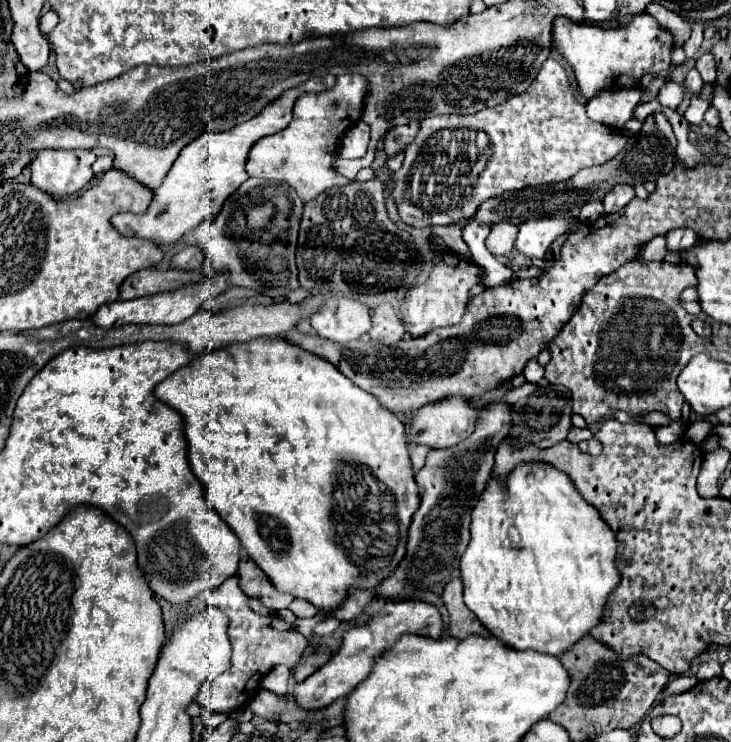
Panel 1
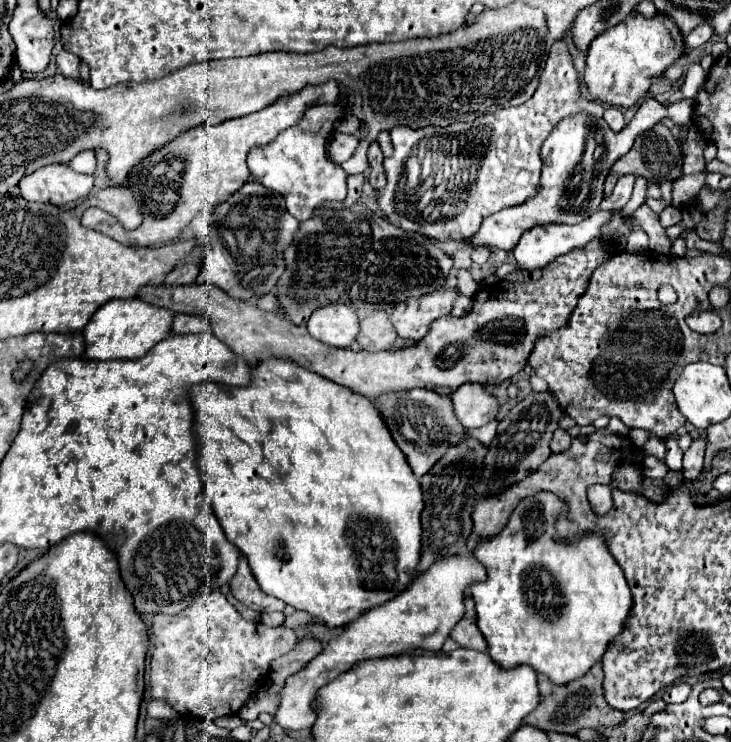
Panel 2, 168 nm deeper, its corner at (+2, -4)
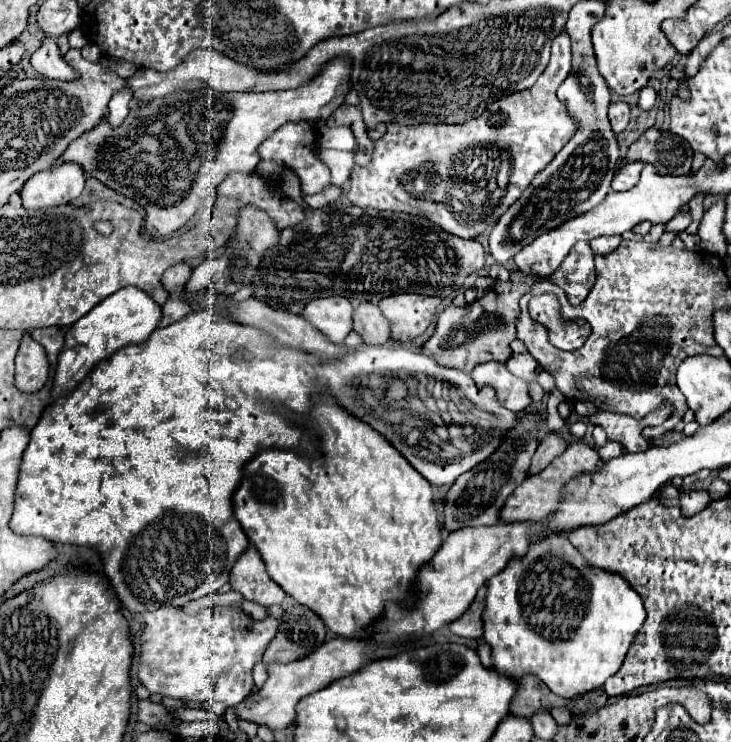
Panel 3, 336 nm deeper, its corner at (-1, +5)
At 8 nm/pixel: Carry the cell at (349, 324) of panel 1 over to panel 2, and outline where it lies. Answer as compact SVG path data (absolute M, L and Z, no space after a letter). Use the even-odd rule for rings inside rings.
M326 304L306 322L310 336L332 348L348 348L360 330L358 324L358 314L346 304Z

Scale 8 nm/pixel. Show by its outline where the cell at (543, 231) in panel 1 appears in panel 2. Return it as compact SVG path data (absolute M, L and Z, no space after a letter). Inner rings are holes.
M596 210L592 216L588 216L586 220L582 220L580 224L574 224L574 226L564 226L564 224L548 224L544 228L532 228L532 232L526 232L522 238L520 238L520 244L514 248L514 258L518 262L518 268L522 270L538 270L538 268L546 268L550 262L554 262L560 254L566 254L574 248L582 248L584 244L588 244L590 240L598 238L600 230L604 224L608 224L612 220L612 216L618 214L622 216L624 220L630 220L632 214L622 214L622 210Z

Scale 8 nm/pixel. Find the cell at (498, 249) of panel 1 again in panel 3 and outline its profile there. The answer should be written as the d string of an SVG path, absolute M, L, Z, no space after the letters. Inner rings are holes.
M289 169L281 173L281 193L287 193L305 213L305 219L293 227L281 231L281 239L277 249L267 251L263 255L263 263L259 275L253 283L255 297L269 303L271 307L285 309L291 313L303 313L303 307L317 297L331 297L341 295L351 301L373 301L387 295L395 295L399 291L415 291L423 295L433 295L437 289L443 287L461 287L465 279L473 273L483 269L485 265L485 251L483 245L475 239L459 239L445 233L439 225L427 221L425 217L413 217L407 213L391 213L391 211L371 211L359 209L355 205L345 203L329 203L321 209L311 209L299 189L299 181L291 175Z

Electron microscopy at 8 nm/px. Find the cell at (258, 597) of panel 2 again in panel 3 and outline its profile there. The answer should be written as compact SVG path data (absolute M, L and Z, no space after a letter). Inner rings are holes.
M249 547L233 565L231 581L235 591L239 591L247 601L255 601L263 607L281 603L285 591L271 581L255 547Z

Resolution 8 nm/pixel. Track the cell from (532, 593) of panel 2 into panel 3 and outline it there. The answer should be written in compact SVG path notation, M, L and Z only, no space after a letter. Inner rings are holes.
M565 535L541 537L537 541L531 541L525 557L513 557L501 573L487 581L483 611L483 639L491 645L493 669L515 679L533 673L555 695L565 699L601 687L605 679L621 667L635 633L645 621L645 609L639 593L629 587L629 583L621 575L591 567L591 571L583 571L581 577L579 571L573 569L573 565L577 563L585 561Z

